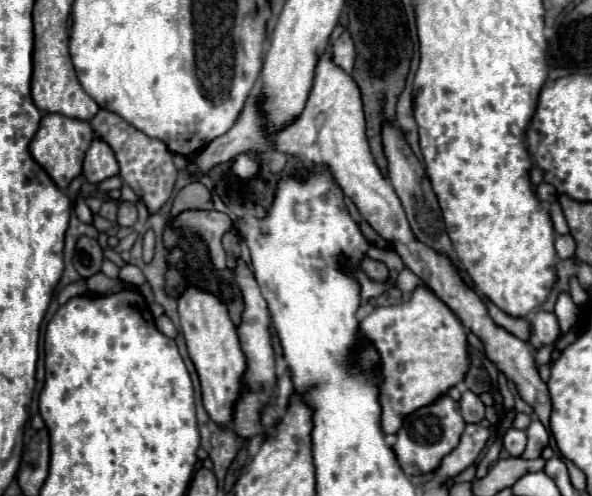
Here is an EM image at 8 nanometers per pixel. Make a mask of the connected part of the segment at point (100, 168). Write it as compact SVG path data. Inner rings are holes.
M94 139L86 151L82 173L88 183L100 183L108 177L118 175L118 161L114 157L114 151L104 141Z

